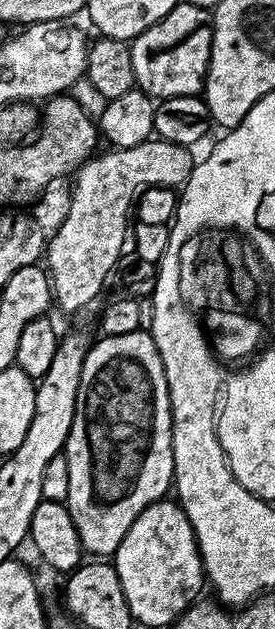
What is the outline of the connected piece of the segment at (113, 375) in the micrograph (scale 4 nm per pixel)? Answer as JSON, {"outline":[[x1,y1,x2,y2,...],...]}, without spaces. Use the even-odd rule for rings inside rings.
{"outline":[[132,331,131,333,122,333,120,337,101,337,90,346,89,352,85,355,83,361,83,377,79,377,79,397,75,401,75,421,71,421,71,433,67,437,65,442,64,454,67,457,67,469,71,469,71,482,67,484,67,497,65,498,64,504,69,508,71,513,71,521,75,521,75,529,79,533,79,541,81,542,82,552,91,554,93,557,112,557,116,555,119,545,123,541,123,537,127,537,127,529,131,529,131,525,135,521,135,517,139,513,143,513,143,509,147,509,147,505,157,503,161,499,166,498,170,494,171,488,174,486,173,481,173,418,171,417,171,405,169,404,169,382,165,376,165,370,163,369,163,361,161,360,161,354,159,349,155,345,152,334,148,331]]}

